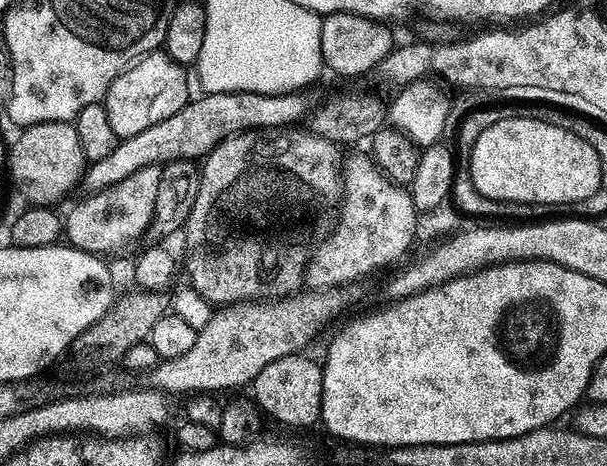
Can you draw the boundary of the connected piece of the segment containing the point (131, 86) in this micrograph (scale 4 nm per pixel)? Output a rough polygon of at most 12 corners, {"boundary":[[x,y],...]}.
{"boundary":[[142,56],[108,89],[112,129],[127,139],[192,98],[187,68]]}

